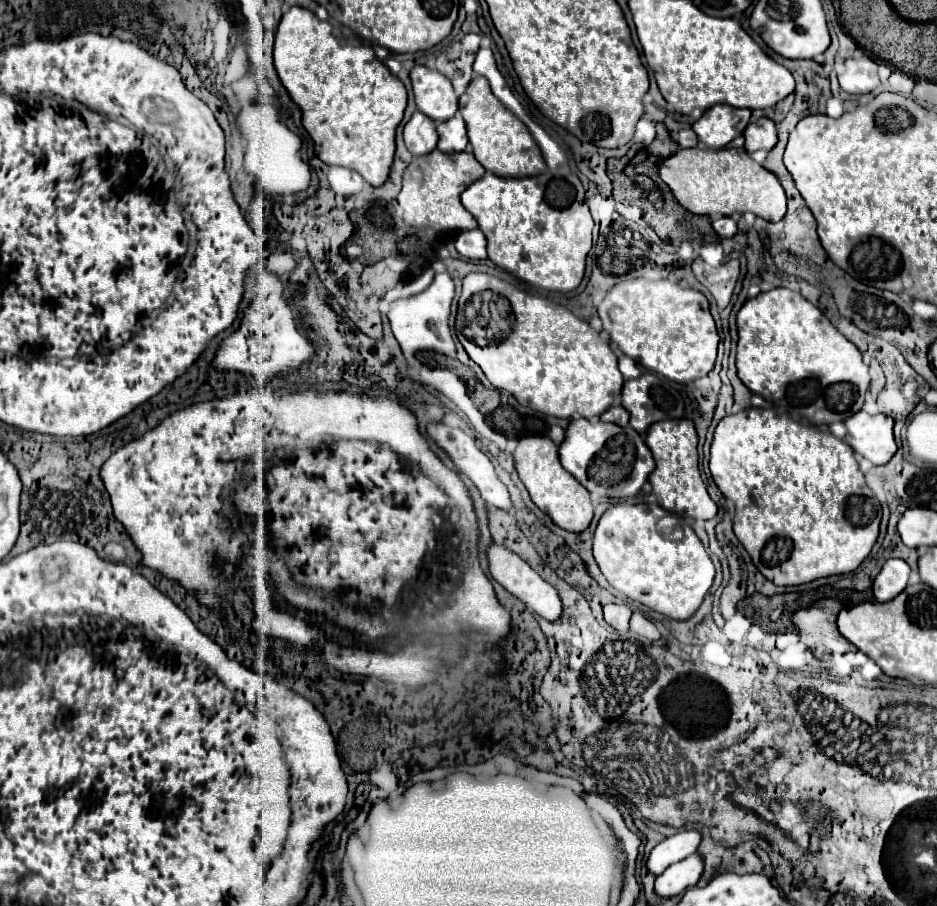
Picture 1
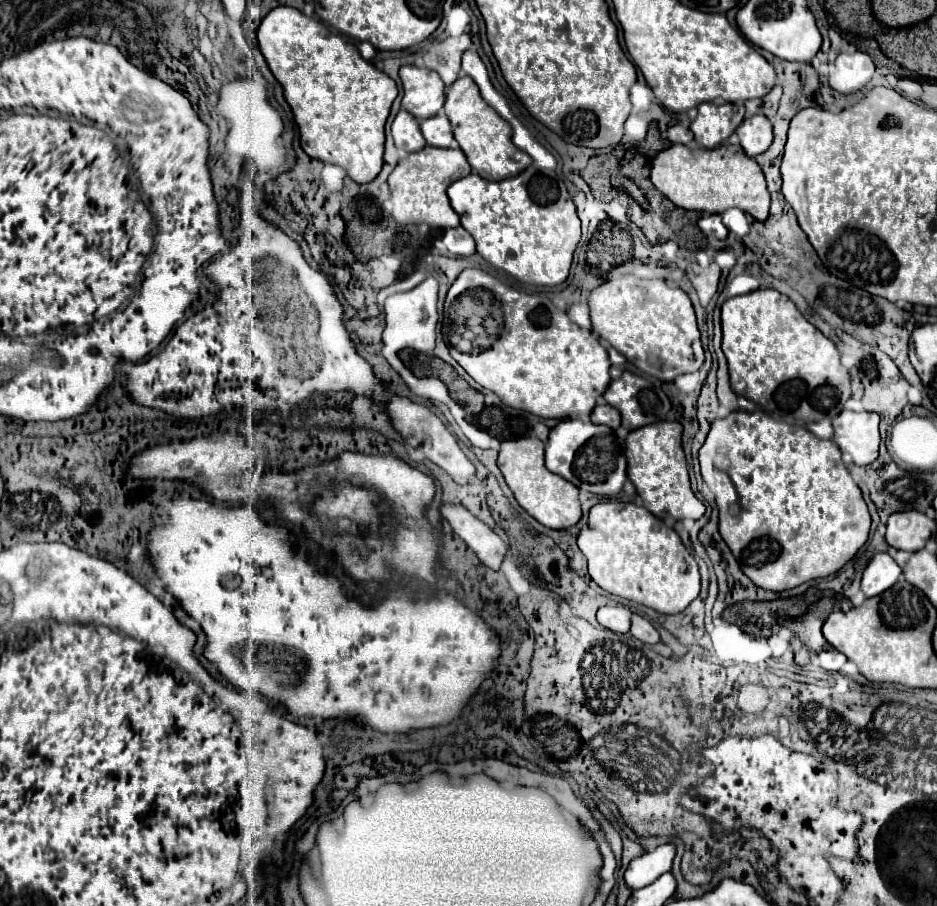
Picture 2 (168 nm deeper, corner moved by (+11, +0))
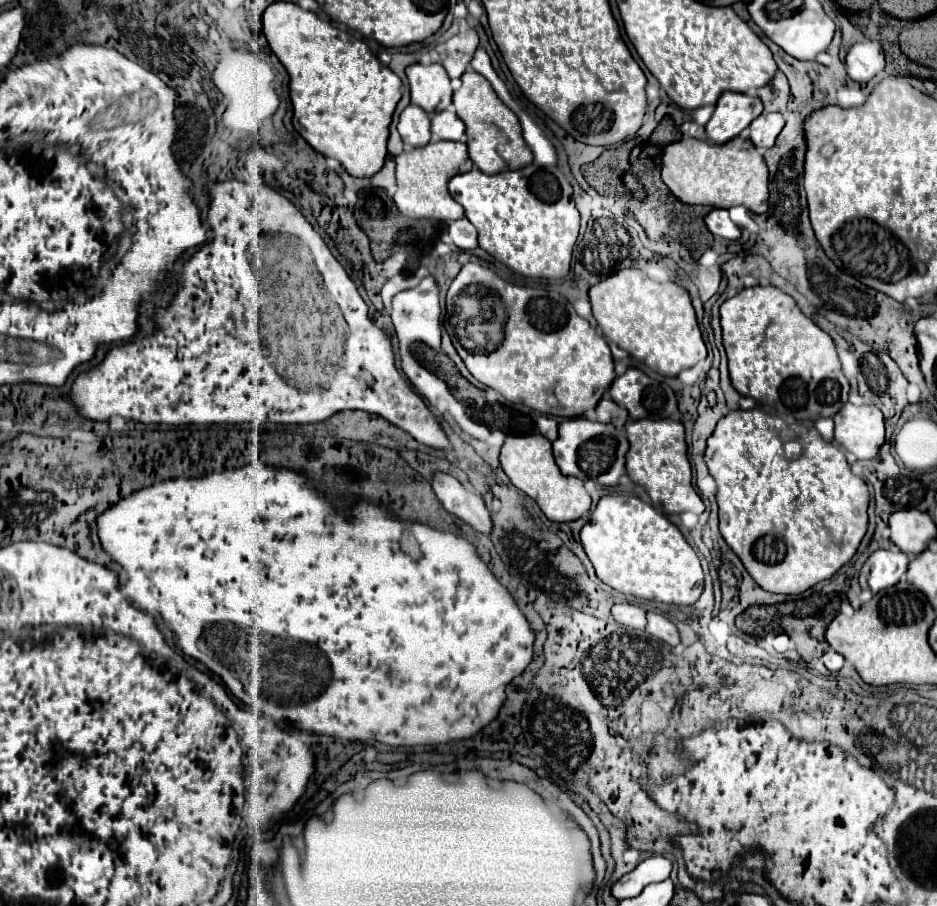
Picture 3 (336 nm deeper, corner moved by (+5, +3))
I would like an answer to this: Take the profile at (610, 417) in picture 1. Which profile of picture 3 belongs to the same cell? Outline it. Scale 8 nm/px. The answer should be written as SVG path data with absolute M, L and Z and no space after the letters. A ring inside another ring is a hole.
M605 396L599 404L597 404L597 420L599 422L611 422L617 428L623 428L629 420L629 414L625 412L623 406L615 404L609 396Z

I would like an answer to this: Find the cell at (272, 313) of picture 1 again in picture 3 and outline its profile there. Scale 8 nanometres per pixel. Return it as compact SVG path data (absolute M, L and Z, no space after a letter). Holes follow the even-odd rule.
M229 180L229 182L219 182L207 186L209 196L211 196L211 206L209 206L209 226L211 226L211 242L201 248L193 258L183 266L181 274L181 290L177 292L173 304L169 308L157 310L157 326L159 332L149 338L135 340L125 346L115 346L107 352L105 360L85 372L79 374L79 378L73 382L71 388L71 400L79 406L81 414L89 420L109 420L111 416L121 416L125 420L137 420L145 424L164 424L168 426L187 426L191 424L237 424L237 422L251 422L251 424L263 424L263 422L275 422L275 424L311 424L311 422L321 422L327 420L331 414L341 412L341 410L365 410L369 414L381 416L387 422L395 424L397 428L403 428L407 434L411 434L417 442L433 448L433 450L453 450L449 438L445 436L441 424L433 416L433 412L427 408L423 398L411 390L409 382L397 372L395 360L393 360L393 350L389 338L373 326L373 322L367 318L367 304L359 296L353 280L347 276L345 268L335 260L335 256L329 252L325 246L323 238L311 228L311 224L301 216L301 212L283 196L279 196L273 188L269 188L263 182L239 182L239 180ZM201 256L201 258L199 258ZM197 258L197 260L195 260ZM195 260L195 264L193 264ZM233 272L233 274L231 274ZM243 288L249 288L249 296L245 298L241 292ZM331 320L331 322L323 322ZM333 320L343 320L333 322ZM339 336L345 336L343 344L343 354L339 360Z

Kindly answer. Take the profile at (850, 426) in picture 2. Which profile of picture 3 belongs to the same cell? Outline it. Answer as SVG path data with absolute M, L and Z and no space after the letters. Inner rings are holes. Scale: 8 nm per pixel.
M845 404L835 420L835 442L853 452L859 460L871 460L877 456L885 442L883 416L873 406Z

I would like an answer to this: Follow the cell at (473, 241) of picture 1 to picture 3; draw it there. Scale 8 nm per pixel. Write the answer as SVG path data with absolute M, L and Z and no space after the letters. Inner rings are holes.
M467 218L451 222L447 226L447 232L449 232L451 240L455 242L455 246L459 250L473 250L473 248L479 246L477 244L477 230L475 230L475 226Z

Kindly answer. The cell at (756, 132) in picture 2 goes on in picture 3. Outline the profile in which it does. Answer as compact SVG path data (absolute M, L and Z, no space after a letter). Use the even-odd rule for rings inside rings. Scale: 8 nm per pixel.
M763 112L757 120L753 120L751 128L751 142L757 148L771 148L785 126L785 118L781 114Z

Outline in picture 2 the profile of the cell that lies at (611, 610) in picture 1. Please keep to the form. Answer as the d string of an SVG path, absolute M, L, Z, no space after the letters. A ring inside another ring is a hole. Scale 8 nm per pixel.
M613 605L613 607L601 607L597 611L597 621L611 629L611 631L629 631L631 627L631 611L623 605Z

